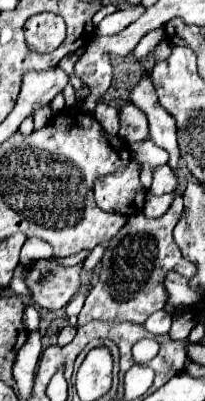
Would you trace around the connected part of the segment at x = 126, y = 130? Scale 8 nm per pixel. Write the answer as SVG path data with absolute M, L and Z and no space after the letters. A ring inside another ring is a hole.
M125 103L119 107L119 119L121 119L121 129L119 137L127 143L137 143L149 139L149 127L147 127L147 117L143 111L139 111L133 103Z

